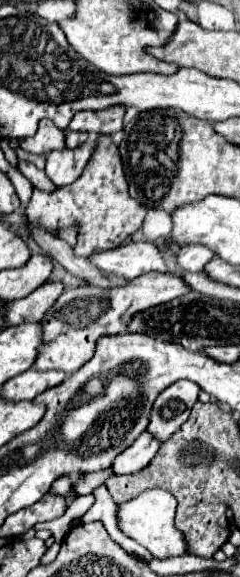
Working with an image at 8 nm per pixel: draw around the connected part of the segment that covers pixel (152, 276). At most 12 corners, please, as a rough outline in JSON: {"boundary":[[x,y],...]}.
{"boundary":[[177,273],[63,291],[31,369],[71,375],[101,335],[191,293]]}

